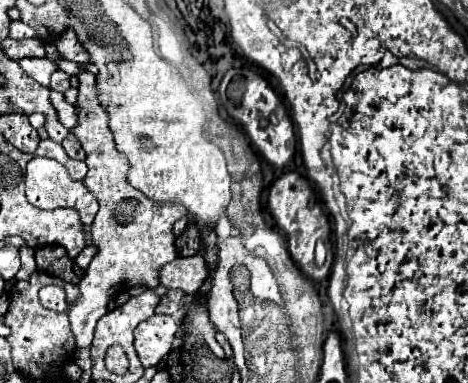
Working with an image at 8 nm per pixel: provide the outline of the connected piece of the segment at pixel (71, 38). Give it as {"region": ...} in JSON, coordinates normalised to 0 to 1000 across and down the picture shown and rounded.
{"region":[[[150,73],[124,99],[120,120],[124,120],[124,136],[128,136],[141,157],[158,157],[158,162],[175,162],[175,167],[192,157],[188,136],[179,131],[179,120],[167,110],[167,94],[162,94]]]}

